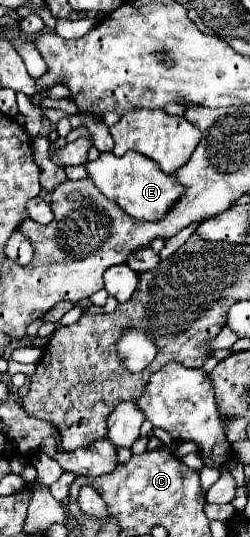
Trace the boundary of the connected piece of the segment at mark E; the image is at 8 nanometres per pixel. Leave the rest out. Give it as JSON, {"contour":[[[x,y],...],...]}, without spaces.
{"contour":[[[128,151],[122,157],[116,157],[114,153],[100,153],[96,161],[88,161],[84,167],[94,185],[134,219],[158,221],[182,195],[182,185],[172,175],[162,173],[152,159],[136,151]]]}

